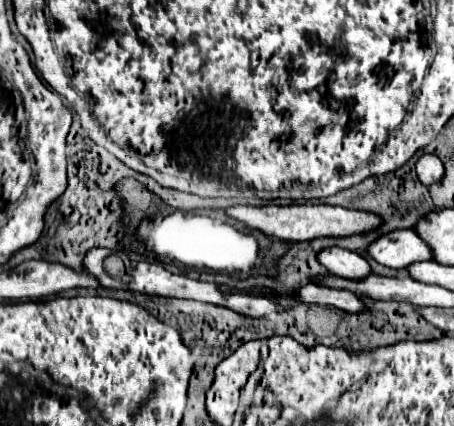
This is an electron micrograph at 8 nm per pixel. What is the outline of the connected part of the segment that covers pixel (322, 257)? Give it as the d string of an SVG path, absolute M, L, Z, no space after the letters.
M338 246L322 248L316 254L316 258L330 274L336 274L336 276L342 276L342 278L360 280L360 278L366 278L370 274L368 262L352 250L344 250L344 248L338 248Z

